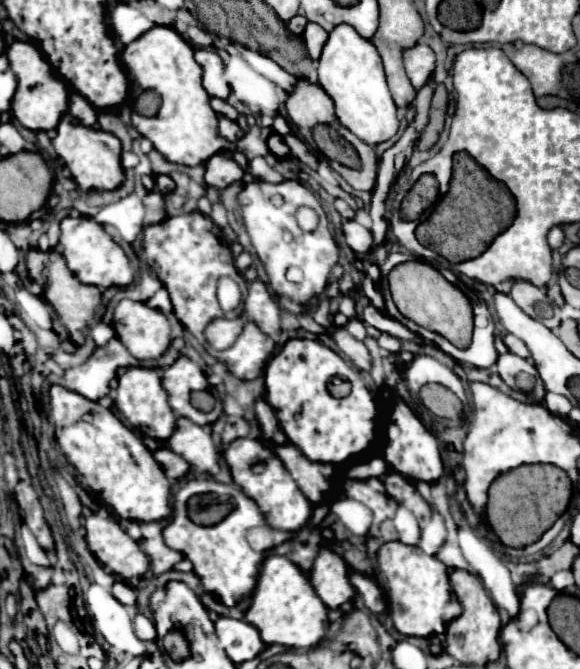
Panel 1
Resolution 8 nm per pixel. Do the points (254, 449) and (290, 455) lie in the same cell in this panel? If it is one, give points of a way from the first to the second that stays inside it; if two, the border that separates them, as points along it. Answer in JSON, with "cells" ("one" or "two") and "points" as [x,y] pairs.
{"cells":"two","points":[[269,445],[270,450],[284,463],[284,466],[288,469],[293,481],[296,481],[302,494],[314,505]]}

